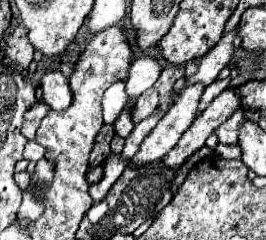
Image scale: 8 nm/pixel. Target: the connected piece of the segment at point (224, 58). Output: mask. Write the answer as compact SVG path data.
M237 26L235 30L231 30L231 32L225 32L223 38L219 40L219 44L213 46L213 48L201 58L197 72L185 82L185 86L193 86L193 84L197 84L197 82L201 82L201 84L205 84L205 86L213 84L213 82L217 80L217 74L231 62L231 56L233 56L233 50L235 50L233 38L235 38L237 34L239 34L239 26Z

